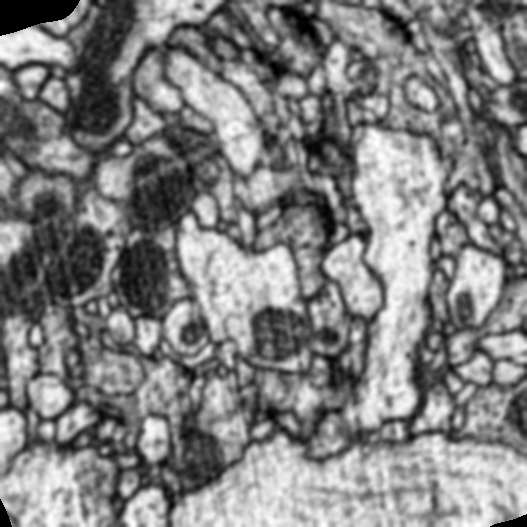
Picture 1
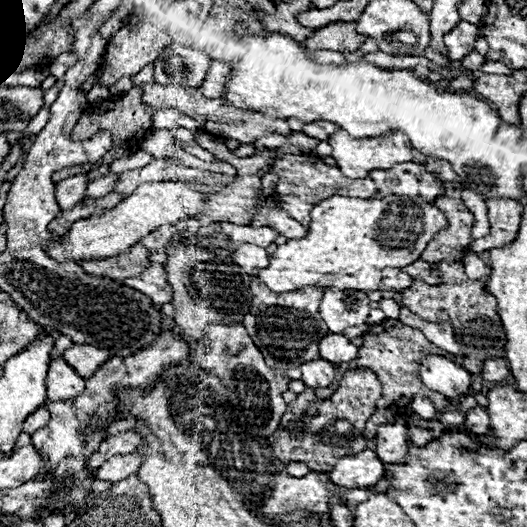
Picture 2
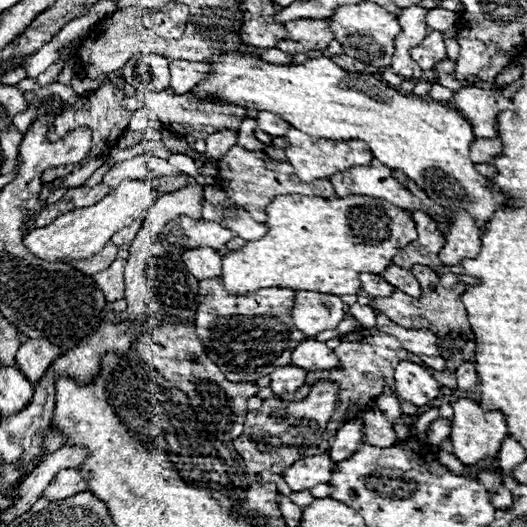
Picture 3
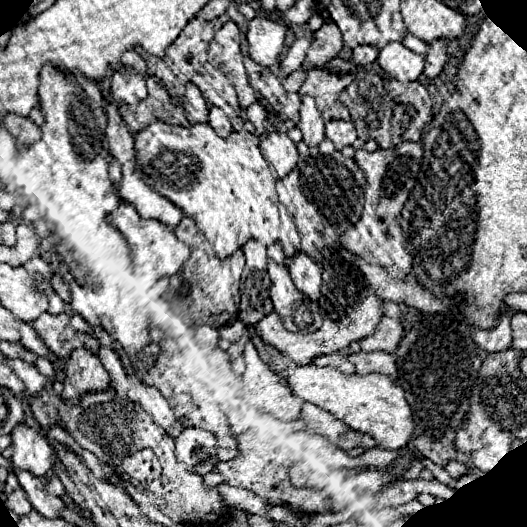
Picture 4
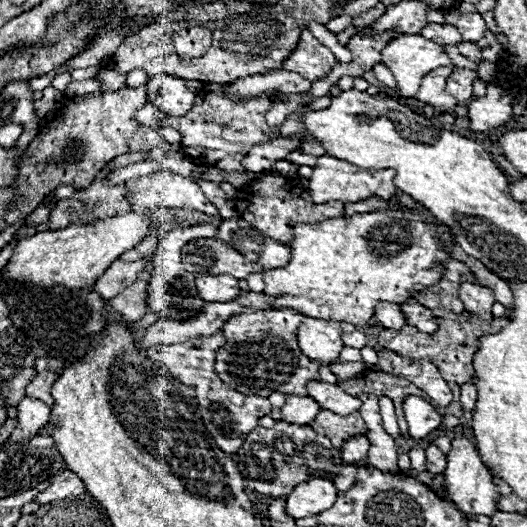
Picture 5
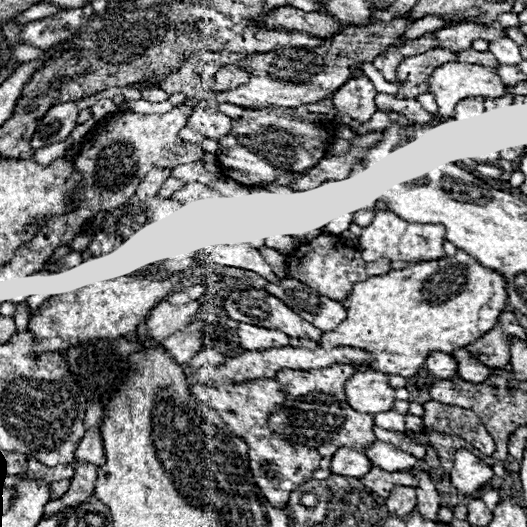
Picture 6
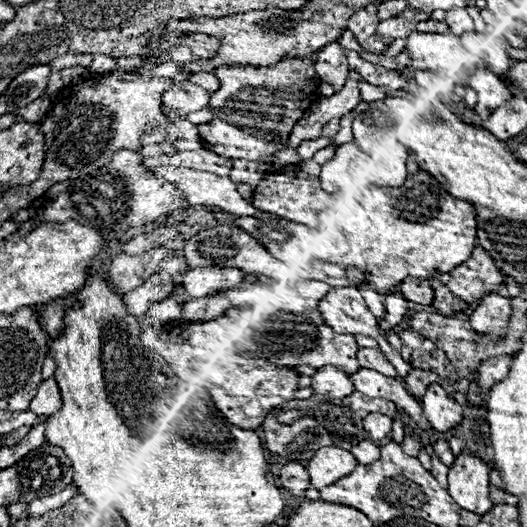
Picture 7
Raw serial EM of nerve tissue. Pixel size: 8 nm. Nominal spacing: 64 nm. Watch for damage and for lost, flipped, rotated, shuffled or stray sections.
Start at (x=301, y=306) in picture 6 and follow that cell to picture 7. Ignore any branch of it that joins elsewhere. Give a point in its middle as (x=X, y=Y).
(x=287, y=242)

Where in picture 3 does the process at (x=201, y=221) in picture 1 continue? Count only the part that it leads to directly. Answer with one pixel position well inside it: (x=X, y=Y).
(x=204, y=263)

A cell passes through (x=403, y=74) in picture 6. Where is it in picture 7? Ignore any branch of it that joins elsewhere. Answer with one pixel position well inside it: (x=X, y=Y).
(x=398, y=30)

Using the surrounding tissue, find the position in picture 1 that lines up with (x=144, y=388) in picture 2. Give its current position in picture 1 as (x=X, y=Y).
(x=45, y=155)

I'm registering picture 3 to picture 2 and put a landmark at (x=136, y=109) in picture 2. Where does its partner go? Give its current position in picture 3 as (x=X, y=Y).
(x=109, y=110)

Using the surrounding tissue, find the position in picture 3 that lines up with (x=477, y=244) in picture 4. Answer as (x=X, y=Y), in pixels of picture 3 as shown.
(x=112, y=417)

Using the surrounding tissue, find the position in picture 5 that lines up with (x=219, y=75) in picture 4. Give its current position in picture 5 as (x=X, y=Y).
(x=416, y=357)

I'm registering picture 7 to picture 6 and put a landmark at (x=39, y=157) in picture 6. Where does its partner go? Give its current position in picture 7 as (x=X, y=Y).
(x=0, y=125)

